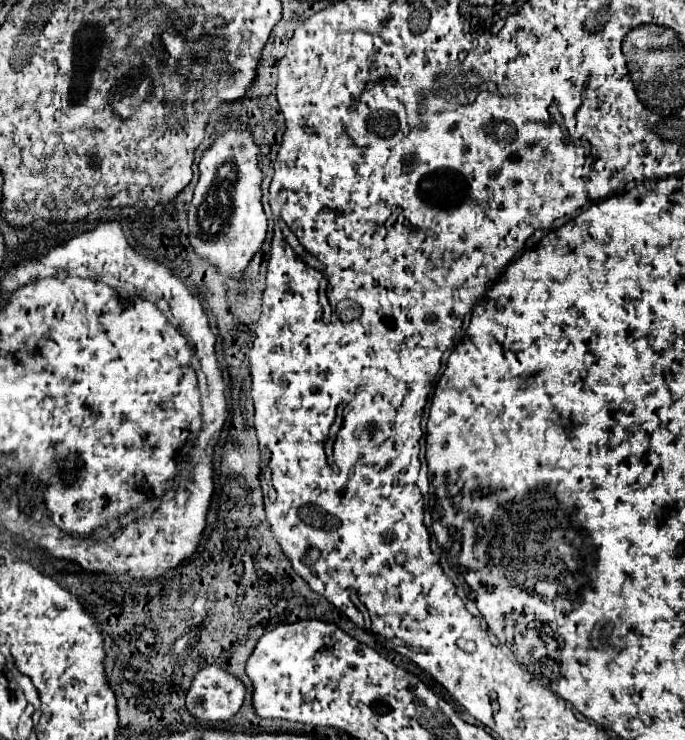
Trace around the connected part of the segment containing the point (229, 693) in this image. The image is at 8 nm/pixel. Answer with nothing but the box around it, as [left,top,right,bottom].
[187,668,245,722]

